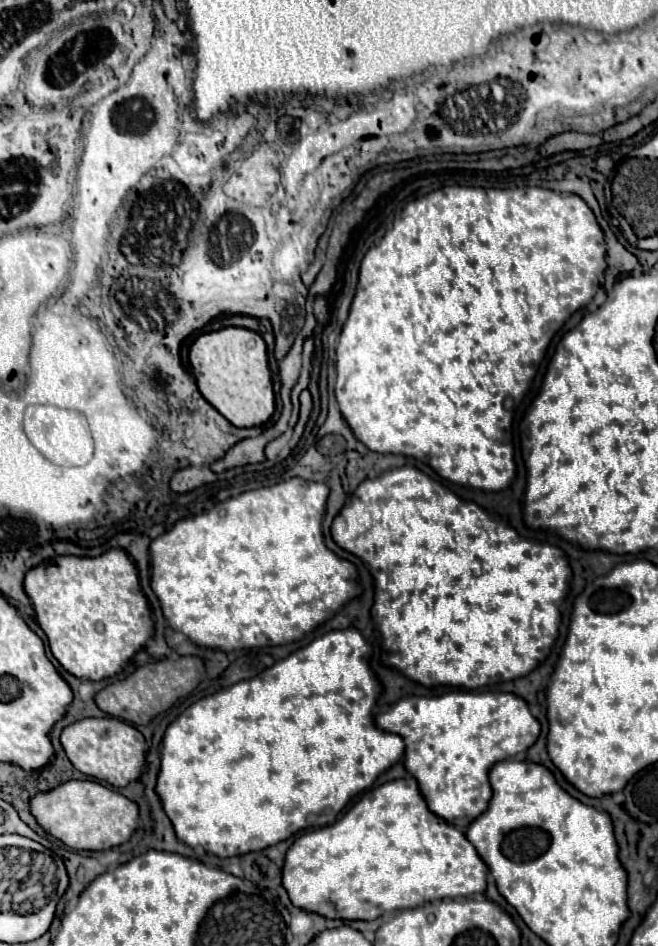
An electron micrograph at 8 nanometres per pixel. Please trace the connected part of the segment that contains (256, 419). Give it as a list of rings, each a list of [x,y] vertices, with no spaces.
[[[224,327],[200,335],[188,353],[192,375],[204,399],[210,401],[234,427],[262,425],[274,413],[274,391],[264,339],[244,327]]]

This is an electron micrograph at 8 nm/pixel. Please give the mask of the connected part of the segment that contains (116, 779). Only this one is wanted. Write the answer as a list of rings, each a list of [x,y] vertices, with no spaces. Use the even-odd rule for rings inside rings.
[[[80,719],[62,729],[60,743],[74,769],[112,787],[126,787],[144,769],[144,737],[120,719]]]

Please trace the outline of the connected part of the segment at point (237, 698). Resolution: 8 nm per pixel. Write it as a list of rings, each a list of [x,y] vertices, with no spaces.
[[[344,629],[344,631],[330,631],[318,639],[314,639],[310,645],[294,651],[286,659],[274,663],[272,667],[264,669],[260,677],[252,677],[246,681],[238,681],[228,689],[222,689],[214,695],[208,695],[194,705],[190,705],[184,713],[180,713],[166,729],[166,735],[162,739],[162,749],[160,749],[160,771],[156,779],[156,795],[162,801],[164,813],[172,821],[176,837],[190,845],[190,847],[204,847],[206,853],[216,855],[216,857],[234,857],[234,855],[244,855],[250,851],[260,851],[270,845],[276,845],[294,833],[302,829],[312,829],[314,821],[316,827],[324,827],[336,821],[338,813],[344,809],[344,805],[368,789],[374,779],[386,771],[390,765],[394,765],[402,753],[404,753],[404,743],[398,735],[394,733],[384,733],[374,727],[372,721],[372,707],[376,703],[376,697],[380,693],[378,679],[370,671],[370,657],[372,657],[372,647],[364,641],[364,637],[356,629]]]

